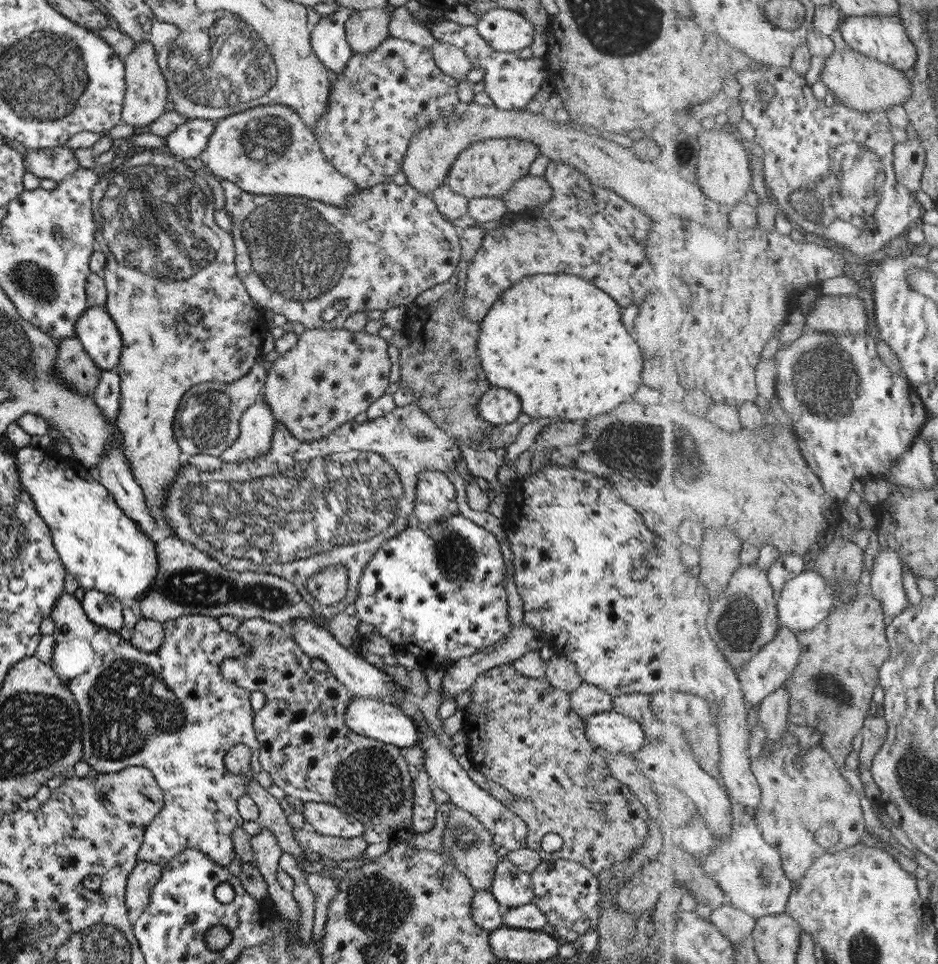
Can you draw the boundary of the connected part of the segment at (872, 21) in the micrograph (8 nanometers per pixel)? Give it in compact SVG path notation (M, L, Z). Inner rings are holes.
M846 16L839 27L847 46L900 71L914 69L919 56L916 44L907 36L901 16Z

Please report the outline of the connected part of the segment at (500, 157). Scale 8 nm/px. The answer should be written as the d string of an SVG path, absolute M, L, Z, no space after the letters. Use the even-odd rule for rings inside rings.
M517 137L475 141L455 157L452 166L449 167L445 183L451 192L466 199L479 196L501 197L516 180L528 174L529 166L538 154L539 149L532 142Z

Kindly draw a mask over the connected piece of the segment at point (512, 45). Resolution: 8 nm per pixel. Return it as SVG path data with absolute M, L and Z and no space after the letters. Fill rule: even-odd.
M495 8L477 17L474 28L490 49L502 53L518 52L527 48L536 31L527 19L523 19L523 15Z

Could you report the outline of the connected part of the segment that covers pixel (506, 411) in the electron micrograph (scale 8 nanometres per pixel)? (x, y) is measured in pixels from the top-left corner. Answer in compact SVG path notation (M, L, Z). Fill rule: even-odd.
M490 386L476 404L478 415L491 426L507 424L516 421L519 410L519 400L509 390Z

